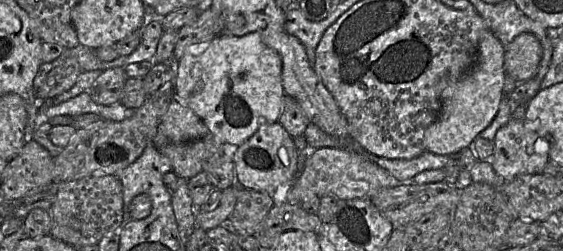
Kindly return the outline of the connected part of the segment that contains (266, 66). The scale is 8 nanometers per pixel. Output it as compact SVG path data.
M258 33L241 37L219 34L211 41L188 46L179 60L174 80L174 98L190 108L203 121L209 135L221 144L239 146L248 140L262 123L278 122L284 97L281 58L264 44Z

